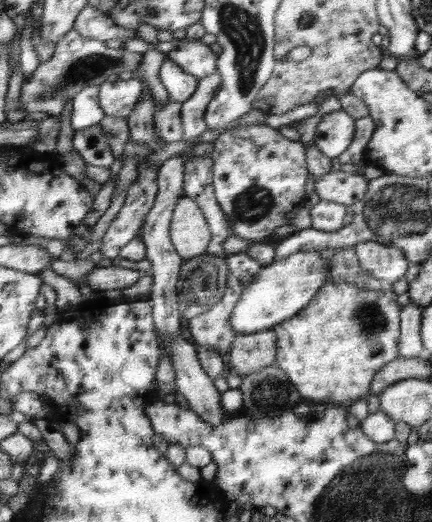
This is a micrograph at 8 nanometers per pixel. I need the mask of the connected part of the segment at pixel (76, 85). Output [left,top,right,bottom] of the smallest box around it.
[19,29,144,117]

